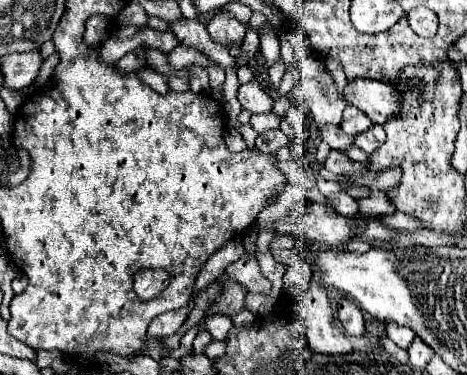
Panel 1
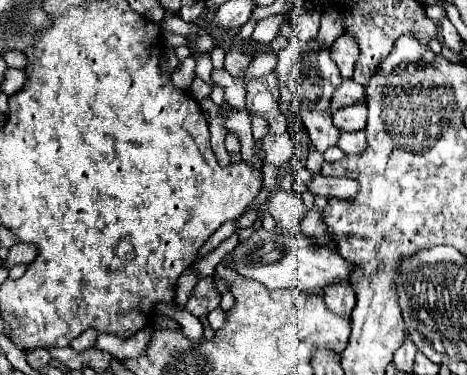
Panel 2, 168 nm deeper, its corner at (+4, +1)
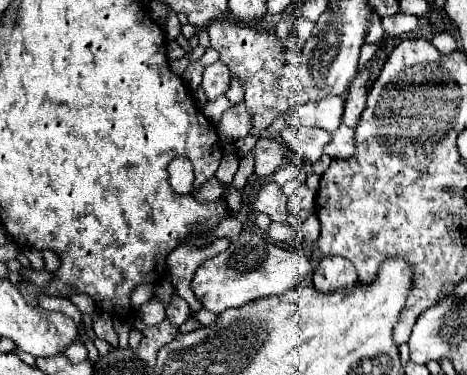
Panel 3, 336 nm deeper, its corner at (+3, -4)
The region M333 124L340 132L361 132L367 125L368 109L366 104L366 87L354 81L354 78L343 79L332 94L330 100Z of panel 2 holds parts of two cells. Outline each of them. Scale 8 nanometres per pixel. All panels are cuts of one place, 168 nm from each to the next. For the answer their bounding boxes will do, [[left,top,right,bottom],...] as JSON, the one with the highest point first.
[[330,78,366,112],[331,104,367,132]]

